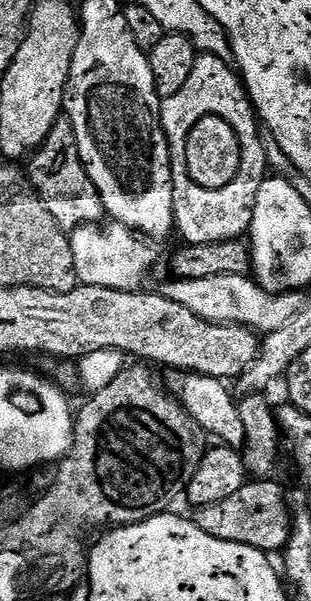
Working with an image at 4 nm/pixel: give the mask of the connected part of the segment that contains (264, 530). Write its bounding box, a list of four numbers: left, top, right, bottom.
[194,481,292,553]

